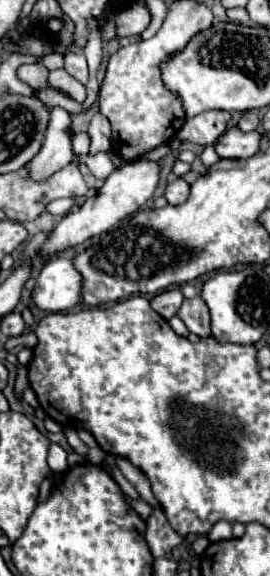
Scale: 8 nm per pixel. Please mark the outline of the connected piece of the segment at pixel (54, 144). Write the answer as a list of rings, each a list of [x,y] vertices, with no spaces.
[[[53,107],[45,143],[27,165],[35,181],[43,181],[51,173],[63,169],[67,163],[73,161],[73,145],[71,145],[73,133],[69,129],[71,129],[71,113],[61,107]]]

